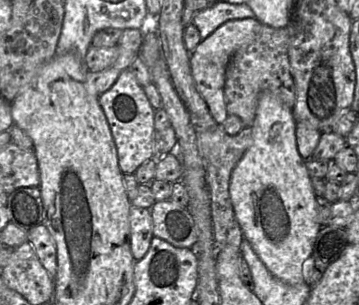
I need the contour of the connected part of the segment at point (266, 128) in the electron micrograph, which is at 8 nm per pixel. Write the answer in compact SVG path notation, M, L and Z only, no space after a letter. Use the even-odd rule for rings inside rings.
M263 93L258 101L252 125L252 142L232 171L229 193L236 219L247 240L268 271L280 281L297 285L304 282L304 267L312 254L317 234L321 228L316 197L310 186L305 160L298 152L296 126L292 109L274 94Z

